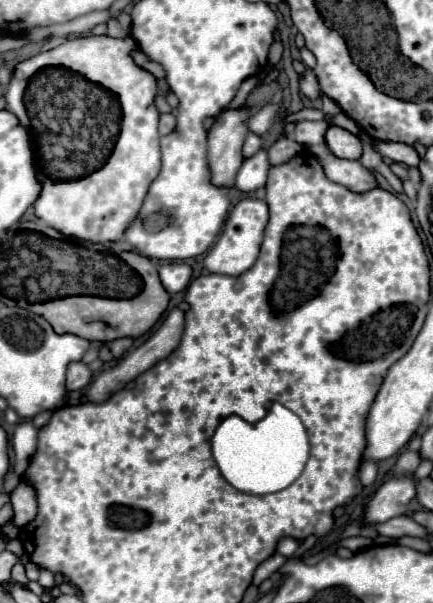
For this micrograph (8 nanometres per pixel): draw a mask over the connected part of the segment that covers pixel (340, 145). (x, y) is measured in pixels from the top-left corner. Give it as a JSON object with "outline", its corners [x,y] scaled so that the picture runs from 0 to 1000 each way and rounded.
{"outline":[[[764,209],[764,212],[755,216],[755,226],[751,226],[751,229],[755,229],[760,249],[764,249],[774,259],[783,259],[783,262],[806,262],[806,265],[829,265],[829,262],[834,262],[838,239],[834,239],[834,232],[829,232],[820,222],[811,222],[811,219],[792,216],[792,212]]]}

